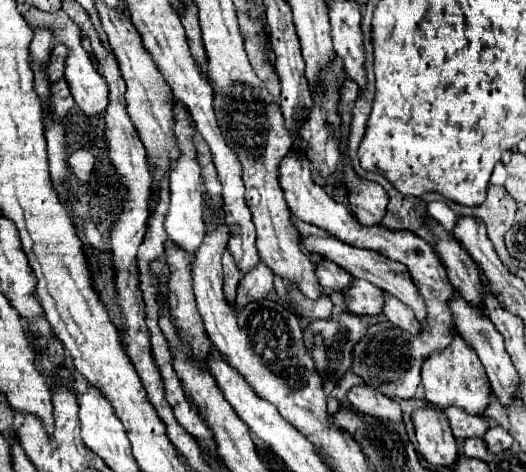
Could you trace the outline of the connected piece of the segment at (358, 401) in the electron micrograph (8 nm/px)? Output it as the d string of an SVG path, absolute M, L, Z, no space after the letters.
M355 385L347 393L349 403L373 417L385 419L385 421L401 421L401 407L397 401L385 397L377 389L371 389L369 385Z

